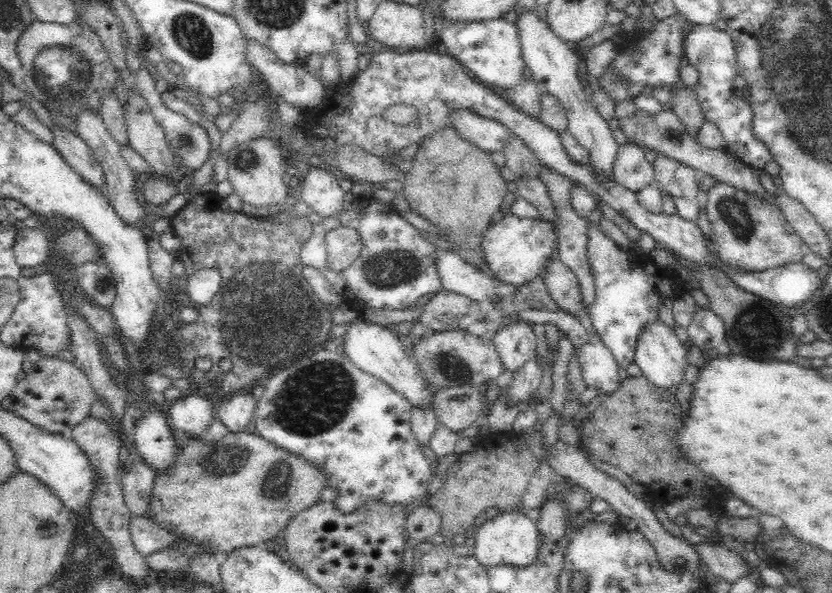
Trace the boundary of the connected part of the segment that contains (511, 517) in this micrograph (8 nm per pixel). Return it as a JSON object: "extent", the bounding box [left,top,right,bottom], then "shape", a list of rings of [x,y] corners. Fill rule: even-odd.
{"extent":[473,511,540,568],"shape":[[[512,511],[499,513],[495,517],[478,522],[473,555],[481,565],[487,567],[508,565],[526,568],[537,559],[540,547],[537,523],[524,513]]]}

